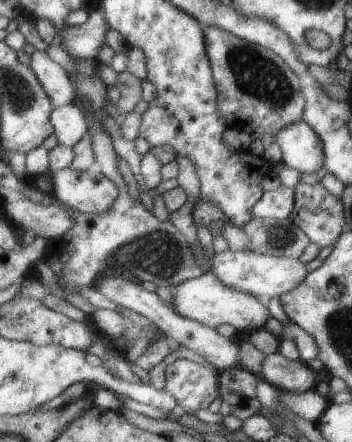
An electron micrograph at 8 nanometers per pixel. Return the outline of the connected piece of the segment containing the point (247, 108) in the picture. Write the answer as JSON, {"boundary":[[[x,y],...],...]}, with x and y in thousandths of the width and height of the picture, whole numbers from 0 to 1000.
{"boundary":[[[599,59],[577,61],[585,122],[614,201],[616,251],[631,258],[645,290],[693,296],[705,301],[713,317],[722,317],[741,314],[753,301],[781,310],[795,292],[858,274],[864,224],[847,190],[847,174],[824,152],[815,152],[798,129],[759,109],[679,88],[648,70]]]}

